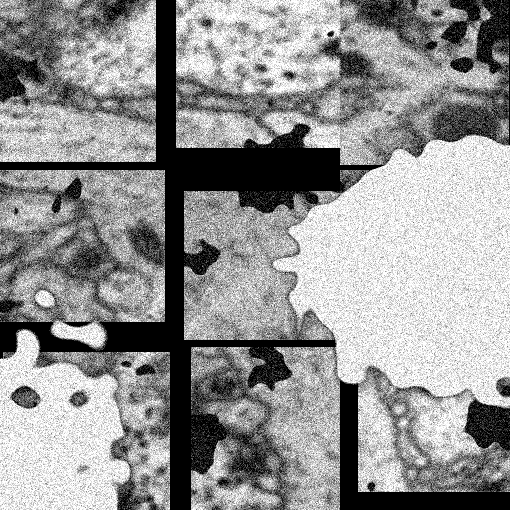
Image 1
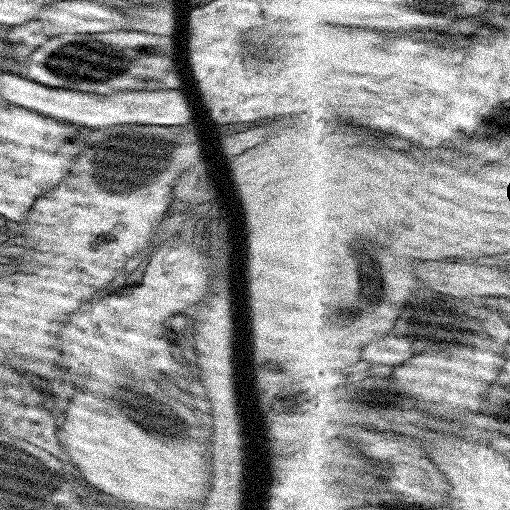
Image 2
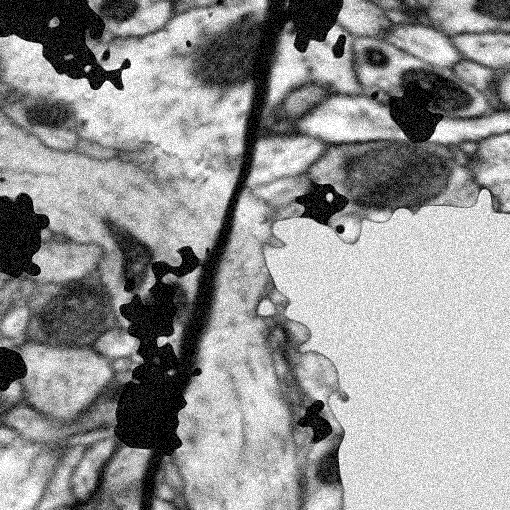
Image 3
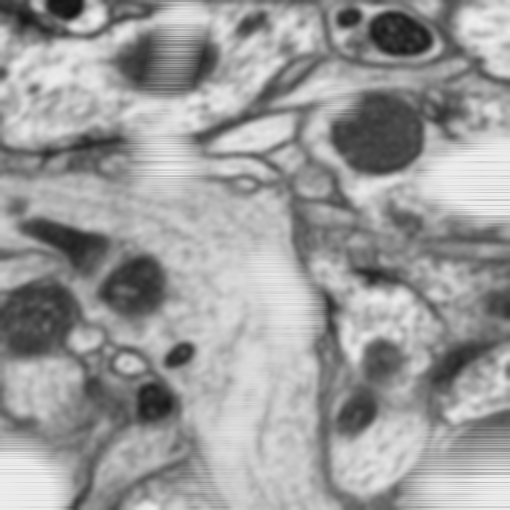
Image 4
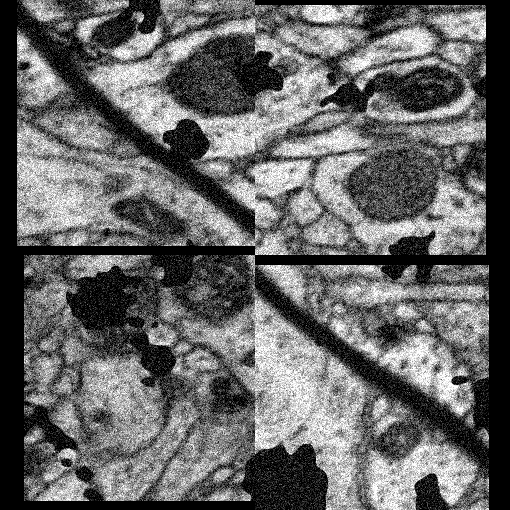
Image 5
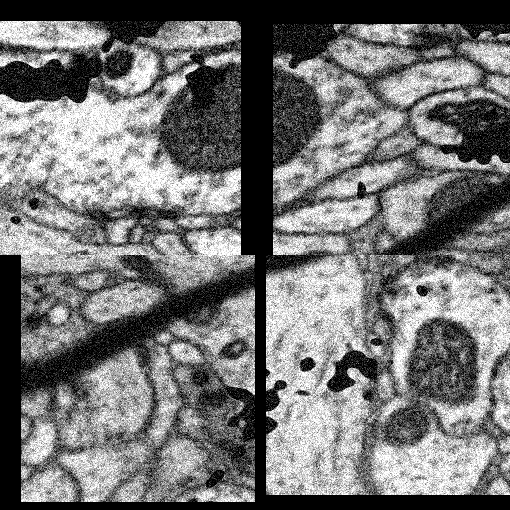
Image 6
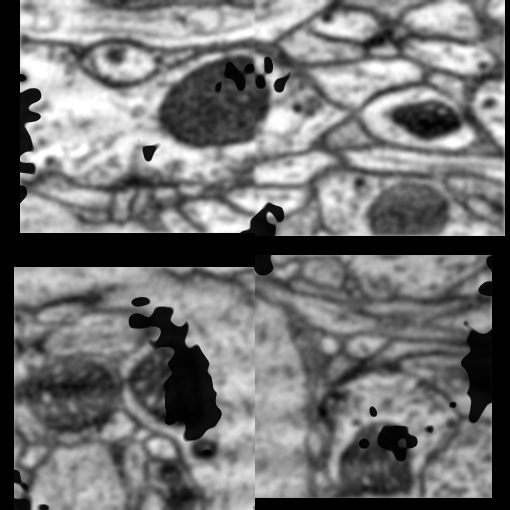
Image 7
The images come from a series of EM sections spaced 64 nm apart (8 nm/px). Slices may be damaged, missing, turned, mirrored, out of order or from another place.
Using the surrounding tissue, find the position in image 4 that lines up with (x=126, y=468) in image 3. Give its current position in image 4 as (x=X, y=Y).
(x=114, y=466)

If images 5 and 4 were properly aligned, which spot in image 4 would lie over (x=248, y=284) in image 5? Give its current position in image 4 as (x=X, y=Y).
(x=166, y=284)

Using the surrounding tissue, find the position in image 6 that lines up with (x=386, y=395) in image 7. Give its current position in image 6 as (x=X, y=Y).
(x=444, y=291)

